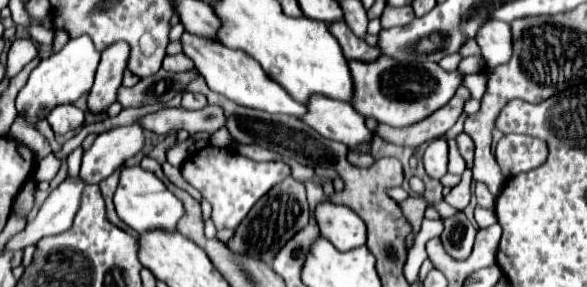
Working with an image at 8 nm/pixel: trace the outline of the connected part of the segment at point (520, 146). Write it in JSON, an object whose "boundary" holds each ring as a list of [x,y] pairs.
{"boundary":[[[505,134],[495,150],[497,164],[505,178],[533,170],[547,160],[547,144],[525,134]]]}

